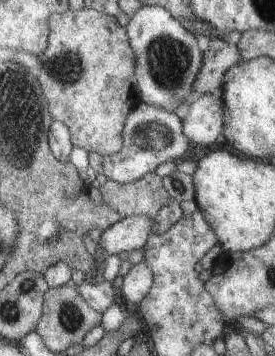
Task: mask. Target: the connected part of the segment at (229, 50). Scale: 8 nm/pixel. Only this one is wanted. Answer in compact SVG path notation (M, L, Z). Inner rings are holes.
M213 36L205 52L205 62L194 81L194 92L203 95L219 93L224 73L241 61L241 54L236 44Z

